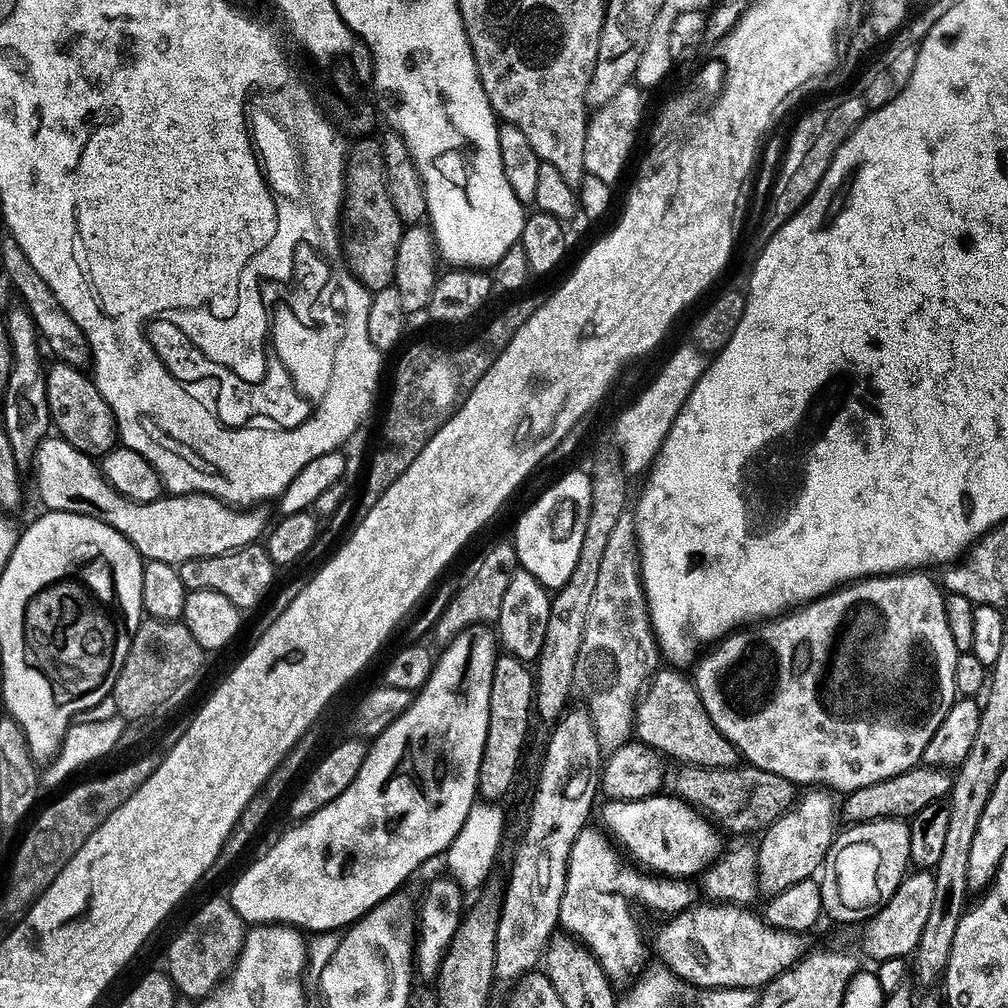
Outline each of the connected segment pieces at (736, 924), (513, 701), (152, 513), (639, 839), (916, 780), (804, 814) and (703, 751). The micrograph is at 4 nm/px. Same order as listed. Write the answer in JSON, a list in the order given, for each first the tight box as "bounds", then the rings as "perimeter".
[{"bounds":[654,902,804,990],"perimeter":[[[704,902],[699,906],[695,906],[689,909],[687,912],[682,913],[680,916],[673,916],[667,921],[668,925],[661,930],[660,933],[656,936],[656,950],[654,946],[654,952],[660,955],[659,963],[663,967],[667,968],[673,976],[679,978],[681,981],[689,980],[692,984],[697,984],[698,987],[704,988],[703,990],[731,990],[734,988],[743,988],[745,990],[760,990],[765,986],[772,983],[781,976],[784,972],[790,971],[795,964],[800,963],[802,959],[802,953],[804,944],[799,935],[795,932],[779,932],[777,928],[769,928],[767,923],[763,919],[760,920],[758,917],[752,913],[752,910],[749,910],[744,906],[733,906],[731,904],[717,904],[715,902]]]},{"bounds":[479,654,537,802],"perimeter":[[[504,654],[494,666],[494,682],[490,690],[490,730],[486,734],[486,750],[482,754],[479,795],[485,801],[500,802],[516,784],[520,763],[524,760],[524,747],[528,744],[528,731],[534,720],[537,677],[529,665],[518,658]]]},{"bounds":[35,438,269,566],"perimeter":[[[49,438],[41,442],[40,449],[36,451],[35,468],[36,488],[40,491],[40,500],[45,504],[43,507],[47,511],[95,516],[97,520],[125,536],[140,551],[145,561],[157,560],[179,566],[198,558],[237,552],[238,549],[255,545],[259,541],[257,539],[260,536],[263,537],[269,525],[268,514],[264,511],[266,509],[237,510],[231,504],[217,500],[214,496],[169,495],[167,498],[161,498],[149,504],[130,502],[122,494],[118,494],[118,490],[108,485],[108,479],[105,478],[101,465],[93,457],[80,453],[70,442],[61,438]]]},{"bounds":[603,794,725,877],"perimeter":[[[674,794],[645,800],[613,800],[605,805],[603,827],[628,856],[632,855],[652,872],[661,872],[661,877],[699,877],[725,851],[721,829],[703,811]]]},{"bounds":[842,766,954,825],"perimeter":[[[917,766],[906,774],[898,774],[898,778],[890,778],[886,782],[878,782],[874,786],[866,786],[862,790],[851,793],[848,800],[843,801],[842,816],[848,819],[849,825],[869,824],[875,820],[903,820],[911,822],[922,810],[947,801],[952,794],[954,776],[943,768]]]},{"bounds":[756,790,838,898],"perimeter":[[[808,790],[808,792],[797,799],[796,805],[791,808],[774,826],[763,833],[764,842],[758,846],[756,853],[756,874],[758,877],[758,888],[765,897],[771,898],[790,890],[790,886],[798,886],[798,882],[806,882],[813,879],[823,869],[824,860],[828,857],[829,850],[838,839],[838,827],[836,828],[836,816],[838,820],[838,800],[828,790]]]},{"bounds":[635,670,741,768],"perimeter":[[[661,670],[652,677],[645,693],[640,697],[636,709],[635,735],[639,743],[648,744],[656,752],[666,757],[669,761],[681,760],[679,763],[694,768],[734,768],[741,763],[740,752],[723,736],[714,726],[710,714],[706,714],[706,706],[698,694],[695,683],[684,677],[685,673],[680,670]]]}]

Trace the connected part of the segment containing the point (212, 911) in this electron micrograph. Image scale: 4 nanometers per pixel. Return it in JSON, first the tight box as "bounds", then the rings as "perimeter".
{"bounds":[166,898,248,1002],"perimeter":[[[227,898],[208,901],[170,944],[166,972],[181,997],[202,1002],[208,999],[235,968],[244,949],[248,926]]]}

